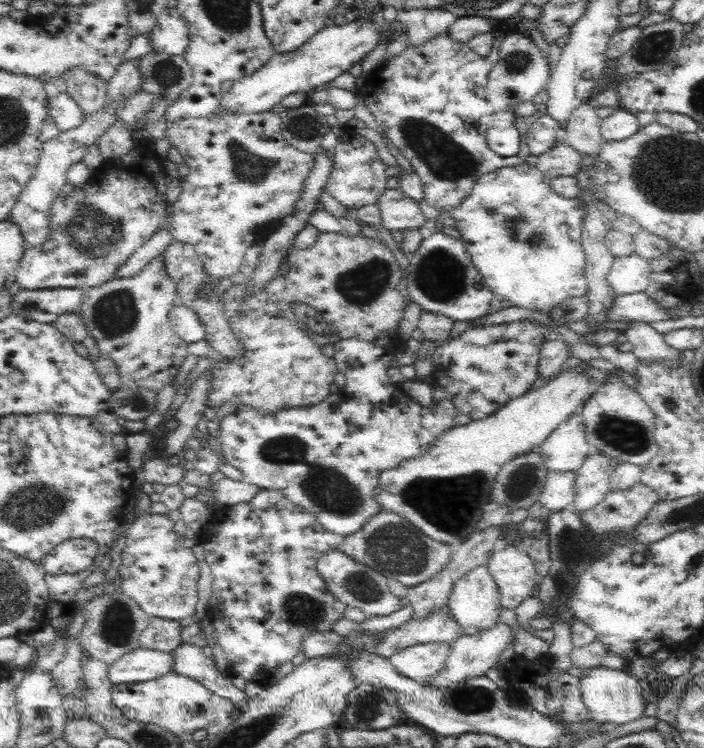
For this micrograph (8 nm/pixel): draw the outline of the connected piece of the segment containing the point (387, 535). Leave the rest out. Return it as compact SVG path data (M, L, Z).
M386 509L366 519L354 533L343 536L338 547L356 562L375 570L384 578L398 580L408 587L432 578L446 566L452 555L448 543L426 536L408 519Z

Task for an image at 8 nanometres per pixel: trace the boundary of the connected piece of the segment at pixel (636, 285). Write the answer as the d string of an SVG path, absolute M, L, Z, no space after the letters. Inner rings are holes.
M633 253L630 256L613 258L605 279L616 296L644 293L649 284L650 271L649 261Z

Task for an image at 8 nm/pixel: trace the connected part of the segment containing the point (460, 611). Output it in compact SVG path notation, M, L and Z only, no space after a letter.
M486 566L476 567L456 580L448 598L448 607L462 635L475 636L498 623L503 606L500 604L498 587Z

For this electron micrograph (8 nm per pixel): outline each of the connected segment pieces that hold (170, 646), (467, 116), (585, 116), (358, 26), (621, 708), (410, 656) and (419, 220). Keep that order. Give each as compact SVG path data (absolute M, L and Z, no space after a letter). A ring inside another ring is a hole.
M151 618L152 622L138 637L138 649L172 653L180 644L182 638L179 630L180 622L172 622L163 618Z
M446 29L419 45L408 45L399 54L387 59L385 65L369 73L362 88L356 91L358 102L370 110L378 126L386 132L389 142L398 148L410 163L412 171L419 176L424 191L423 199L438 211L442 209L449 211L458 206L461 200L464 200L464 196L468 196L480 175L496 171L498 168L523 164L526 158L531 156L525 141L529 127L520 115L512 120L521 138L520 153L509 158L500 157L490 151L485 141L488 129L486 124L470 124L470 122L480 122L476 118L476 102L486 102L486 100L482 98L485 94L478 94L478 90L486 93L486 80L491 68L490 63L476 54L467 42L455 41Z
M588 102L582 103L568 118L563 138L581 156L588 154L595 158L602 144L606 142L600 132L600 121L596 109Z
M352 21L342 25L328 24L311 36L295 51L275 53L260 70L233 82L228 92L222 93L220 107L226 111L259 113L271 110L287 94L305 92L320 88L346 72L349 66L359 63L375 44L378 31L374 22Z
M595 667L584 670L578 679L582 702L588 710L588 715L596 724L624 724L641 718L646 706L647 690L644 682L620 671Z
M444 642L416 644L391 656L391 664L408 679L425 683L444 668L451 646Z
M387 187L378 196L376 207L380 213L379 229L383 232L418 230L422 228L426 220L417 202L406 197L400 188Z

